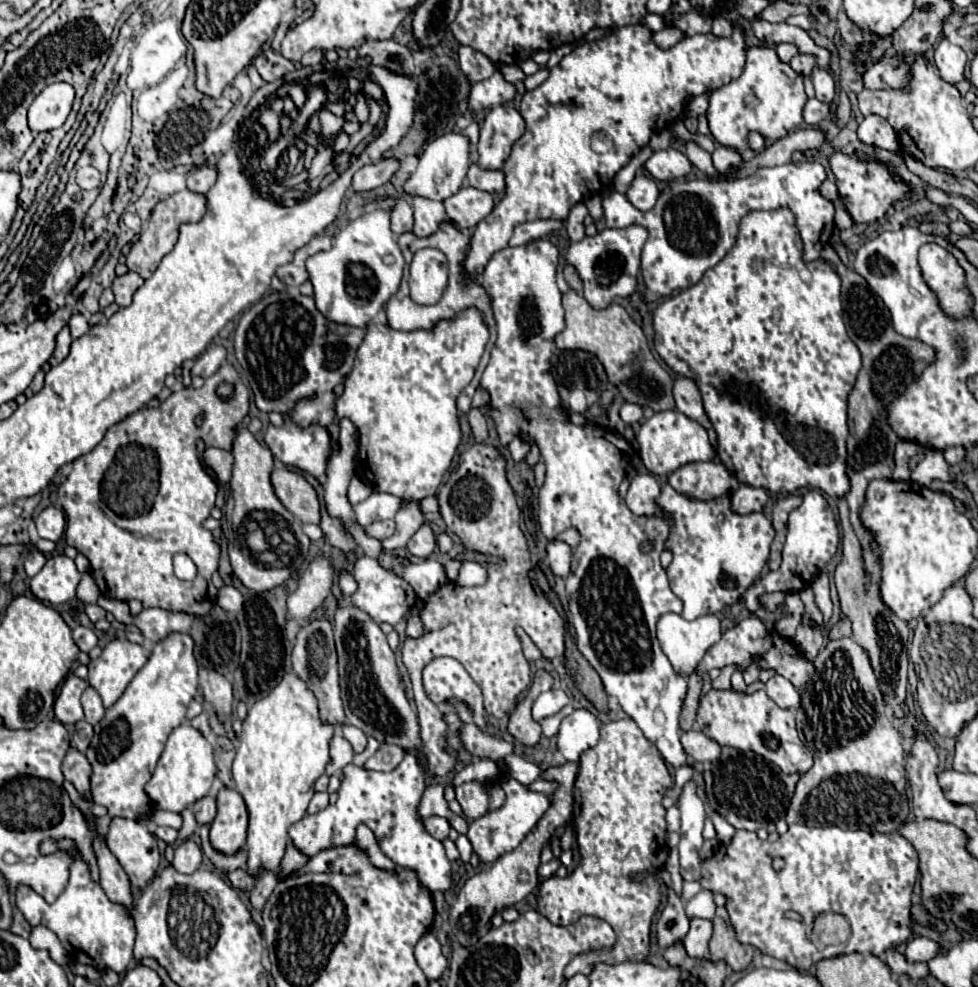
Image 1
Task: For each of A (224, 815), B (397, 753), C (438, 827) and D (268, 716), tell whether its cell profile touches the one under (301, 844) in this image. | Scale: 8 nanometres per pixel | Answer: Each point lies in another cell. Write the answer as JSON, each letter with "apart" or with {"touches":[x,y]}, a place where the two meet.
{"A":"apart","B":{"touches":[386,771]},"C":{"touches":[427,832]},"D":{"touches":[293,824]}}

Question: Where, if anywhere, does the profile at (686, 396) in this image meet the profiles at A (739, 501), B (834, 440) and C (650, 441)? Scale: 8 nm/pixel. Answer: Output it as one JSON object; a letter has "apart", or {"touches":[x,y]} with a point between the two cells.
{"A":"apart","B":{"touches":[700,396]},"C":{"touches":[690,418]}}

